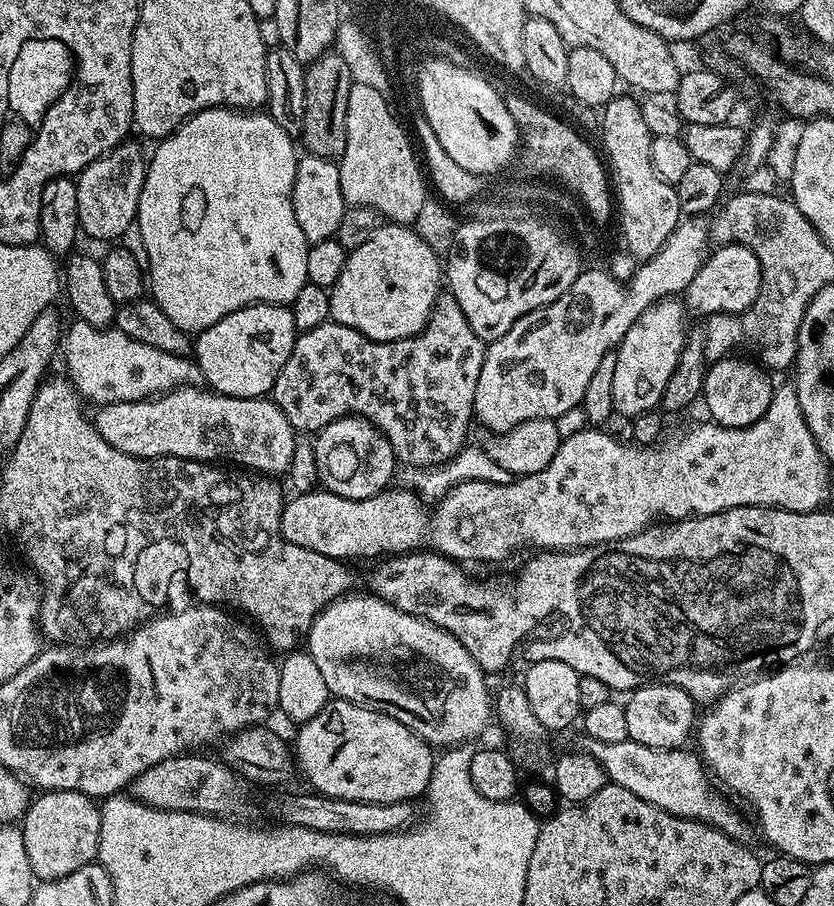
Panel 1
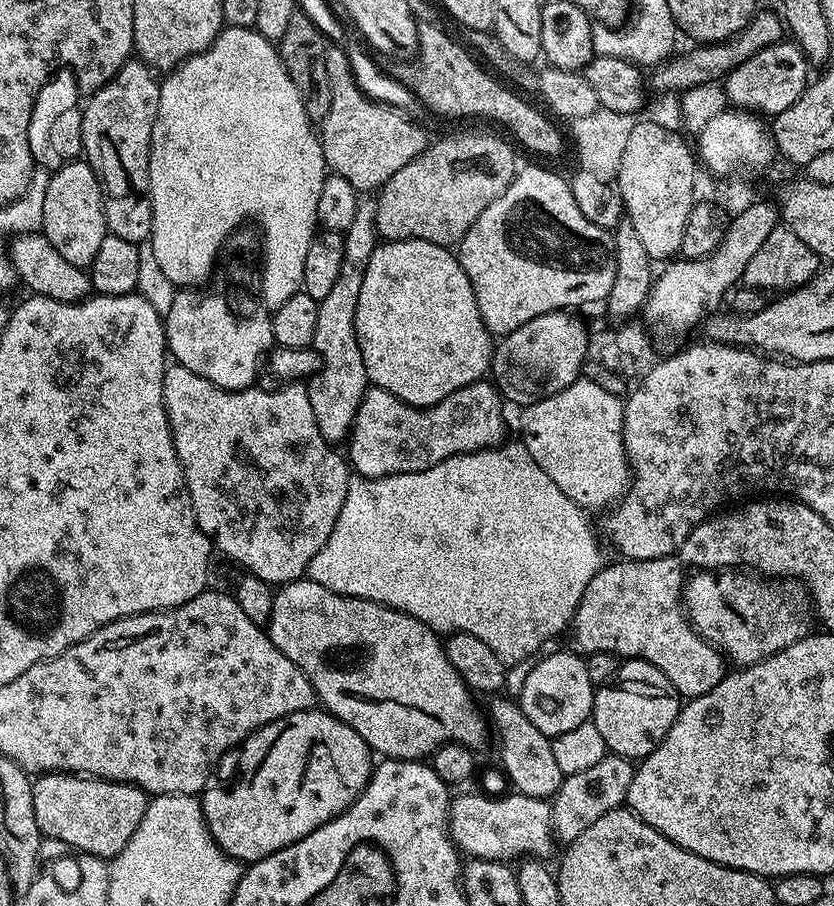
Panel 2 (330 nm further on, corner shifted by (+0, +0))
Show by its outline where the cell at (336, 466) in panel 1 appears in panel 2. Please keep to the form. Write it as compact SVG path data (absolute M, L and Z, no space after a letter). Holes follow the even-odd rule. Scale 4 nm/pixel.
M361 199L358 214L354 214L354 222L350 222L342 235L342 270L326 298L318 301L318 322L314 326L312 347L320 353L320 368L306 384L310 406L314 406L314 418L318 421L318 430L322 430L322 438L326 438L333 446L339 445L339 440L349 439L364 391L370 387L366 366L362 362L362 350L358 346L356 307L366 266L370 266L370 254L374 254L378 243L376 206L371 199Z

